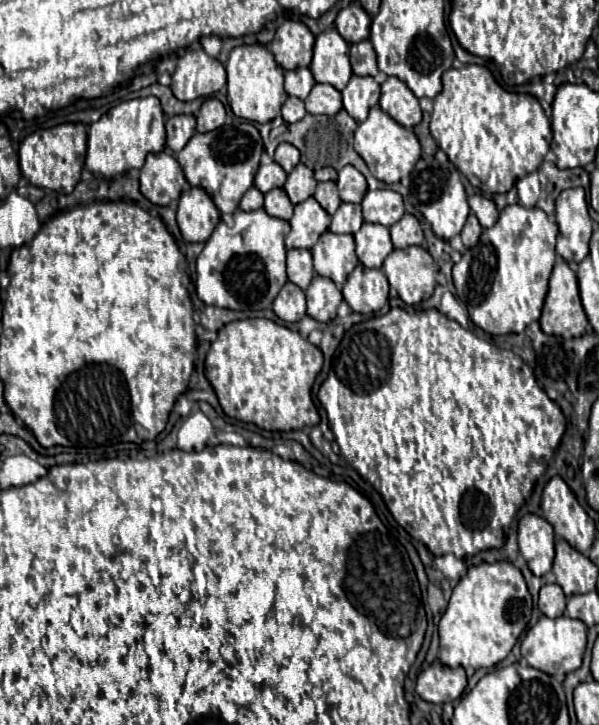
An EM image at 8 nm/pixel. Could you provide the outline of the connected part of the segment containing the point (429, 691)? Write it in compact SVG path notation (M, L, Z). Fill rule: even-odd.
M434 661L426 667L416 681L416 693L428 703L446 703L456 701L466 687L466 673L462 667L448 667L440 661Z

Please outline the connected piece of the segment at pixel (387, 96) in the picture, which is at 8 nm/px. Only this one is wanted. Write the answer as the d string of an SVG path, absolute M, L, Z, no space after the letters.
M388 77L382 83L382 95L380 95L380 107L402 127L412 129L422 121L422 111L418 105L418 99L410 91L406 83L402 83L398 77Z

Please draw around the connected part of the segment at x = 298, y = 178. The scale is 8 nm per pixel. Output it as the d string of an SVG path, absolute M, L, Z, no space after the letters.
M298 163L288 175L288 181L284 185L284 191L288 193L290 201L294 205L302 203L314 195L314 189L316 189L316 179L312 175L312 169L308 169L304 163Z

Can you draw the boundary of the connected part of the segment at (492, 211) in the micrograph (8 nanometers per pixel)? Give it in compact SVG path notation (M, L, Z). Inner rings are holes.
M472 195L472 197L468 197L468 205L484 229L488 229L490 225L496 223L498 209L492 203L492 199L486 199L484 195Z

